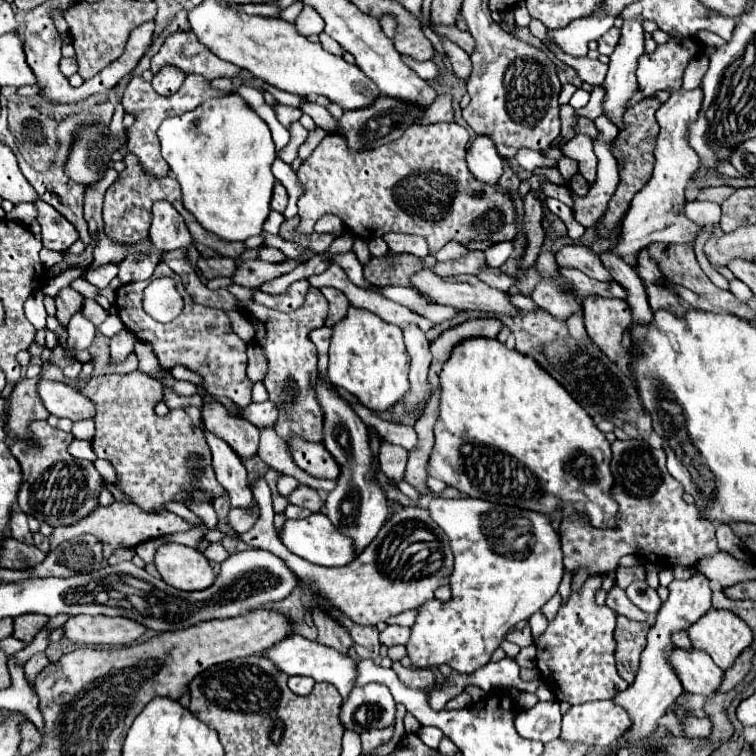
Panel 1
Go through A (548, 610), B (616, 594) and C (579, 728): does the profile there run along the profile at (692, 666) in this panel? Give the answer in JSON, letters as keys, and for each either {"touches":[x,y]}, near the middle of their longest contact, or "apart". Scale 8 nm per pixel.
{"A":"apart","B":"apart","C":"apart"}

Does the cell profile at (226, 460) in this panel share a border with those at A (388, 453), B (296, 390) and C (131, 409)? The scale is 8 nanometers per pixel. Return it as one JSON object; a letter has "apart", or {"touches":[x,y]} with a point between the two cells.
{"A":"apart","B":"apart","C":{"touches":[211,461]}}

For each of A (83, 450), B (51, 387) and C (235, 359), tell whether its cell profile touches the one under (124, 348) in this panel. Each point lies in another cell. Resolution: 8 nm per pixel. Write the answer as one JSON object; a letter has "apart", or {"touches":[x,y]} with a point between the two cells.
{"A":"apart","B":"apart","C":{"touches":[131,332]}}

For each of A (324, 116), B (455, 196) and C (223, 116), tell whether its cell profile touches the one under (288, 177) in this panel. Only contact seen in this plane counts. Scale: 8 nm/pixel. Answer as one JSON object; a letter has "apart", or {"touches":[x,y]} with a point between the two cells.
{"A":"apart","B":{"touches":[300,195]},"C":{"touches":[272,171]}}

